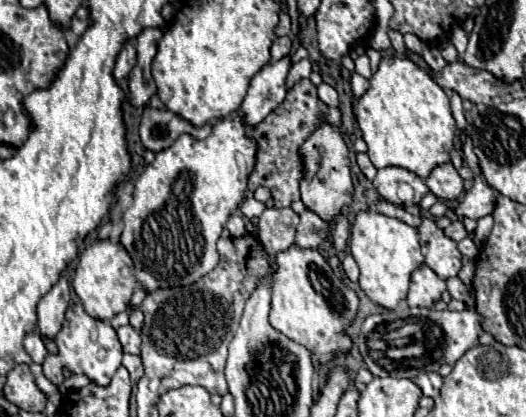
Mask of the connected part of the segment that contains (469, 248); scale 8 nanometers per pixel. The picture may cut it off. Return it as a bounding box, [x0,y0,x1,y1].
[458,237,478,259]

